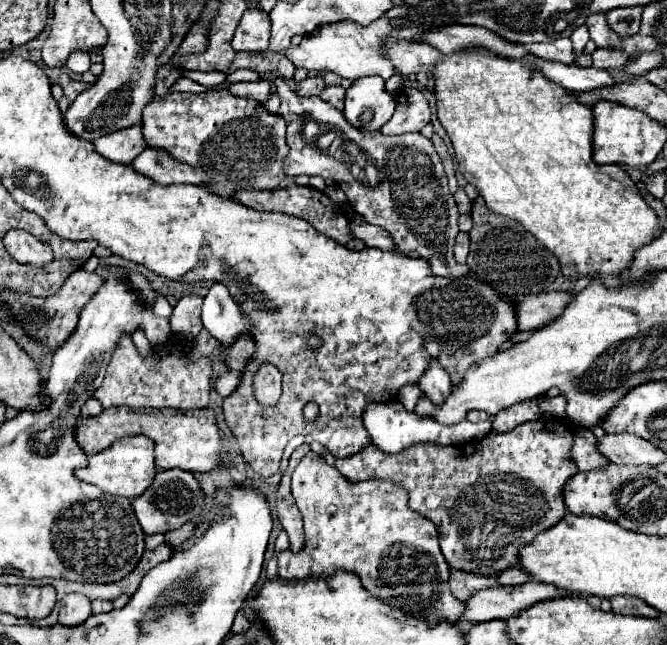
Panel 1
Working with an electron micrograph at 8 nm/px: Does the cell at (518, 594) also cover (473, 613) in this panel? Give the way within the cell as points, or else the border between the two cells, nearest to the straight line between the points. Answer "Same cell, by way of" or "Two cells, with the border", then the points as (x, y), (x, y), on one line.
Same cell, by way of (514, 605)

